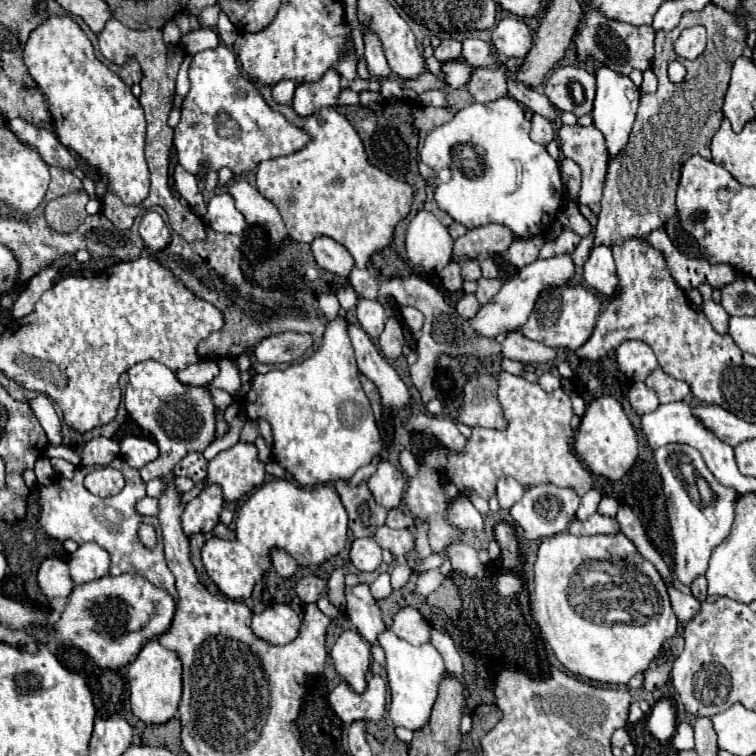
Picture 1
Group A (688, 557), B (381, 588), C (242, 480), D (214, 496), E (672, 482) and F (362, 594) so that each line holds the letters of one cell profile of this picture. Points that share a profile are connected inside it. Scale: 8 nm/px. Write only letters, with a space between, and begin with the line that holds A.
A E
B
C
D
F

